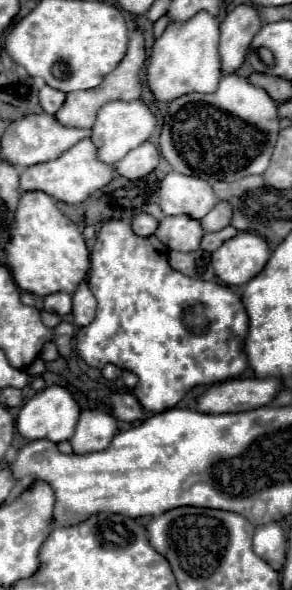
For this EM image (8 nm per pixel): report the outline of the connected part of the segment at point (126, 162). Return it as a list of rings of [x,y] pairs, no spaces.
[[[151,141],[141,143],[131,149],[119,163],[115,163],[115,171],[127,179],[141,179],[149,175],[159,165],[159,149]]]

